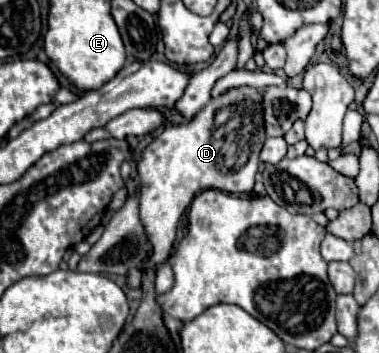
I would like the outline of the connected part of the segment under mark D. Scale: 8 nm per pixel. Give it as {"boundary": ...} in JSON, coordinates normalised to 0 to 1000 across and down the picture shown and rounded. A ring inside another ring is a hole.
{"boundary":[[[620,246],[557,280],[504,343],[446,354],[377,428],[361,467],[372,501],[372,626],[393,677],[404,677],[398,751],[420,751],[409,819],[441,830],[456,813],[456,768],[441,745],[456,700],[472,620],[504,581],[509,558],[541,535],[578,535],[599,547],[657,547],[683,479],[683,428],[704,394],[689,258],[673,246]],[[609,303],[609,331],[583,360],[567,360],[567,320]]]}

